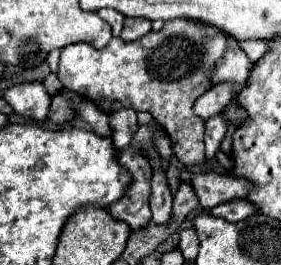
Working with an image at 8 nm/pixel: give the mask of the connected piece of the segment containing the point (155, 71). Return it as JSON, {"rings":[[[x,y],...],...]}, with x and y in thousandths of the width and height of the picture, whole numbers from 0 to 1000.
{"rings":[[[598,75],[569,121],[527,121],[484,158],[448,158],[434,143],[399,143],[399,158],[370,189],[342,189],[320,166],[249,166],[221,181],[214,242],[206,242],[206,294],[228,317],[228,332],[263,340],[313,377],[327,377],[349,408],[363,408],[377,430],[427,415],[427,408],[470,408],[470,415],[520,415],[534,423],[569,475],[598,498],[598,521],[612,536],[612,566],[633,589],[648,619],[719,619],[733,604],[726,589],[726,453],[690,438],[683,392],[705,362],[719,362],[747,317],[733,294],[733,257],[747,264],[769,226],[790,219],[790,196],[804,181],[804,128],[783,121],[762,98],[719,98],[698,75]]]}

